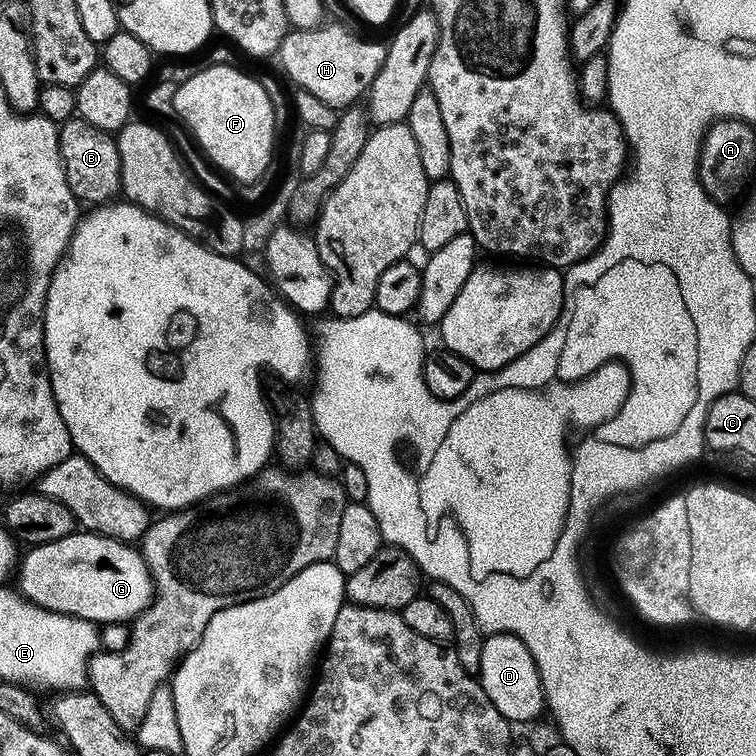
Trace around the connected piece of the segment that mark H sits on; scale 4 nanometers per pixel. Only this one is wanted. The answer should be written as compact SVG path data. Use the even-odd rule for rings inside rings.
M325 22L318 28L311 28L305 32L289 31L288 35L280 44L278 61L284 67L284 72L293 80L293 85L302 90L310 90L310 94L315 94L317 98L322 98L322 102L330 102L337 110L343 110L355 105L367 93L374 82L375 76L382 68L383 60L387 56L387 47L376 40L363 40L360 36L355 36L348 28L343 28L340 24Z

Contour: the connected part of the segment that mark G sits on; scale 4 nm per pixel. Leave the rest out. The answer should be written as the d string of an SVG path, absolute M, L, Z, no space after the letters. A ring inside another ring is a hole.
M77 530L66 538L58 538L58 542L38 544L29 547L27 551L18 560L18 591L30 602L46 610L76 616L80 620L90 620L97 626L103 626L131 622L152 603L152 575L148 572L141 549L131 543L99 536L97 532Z

